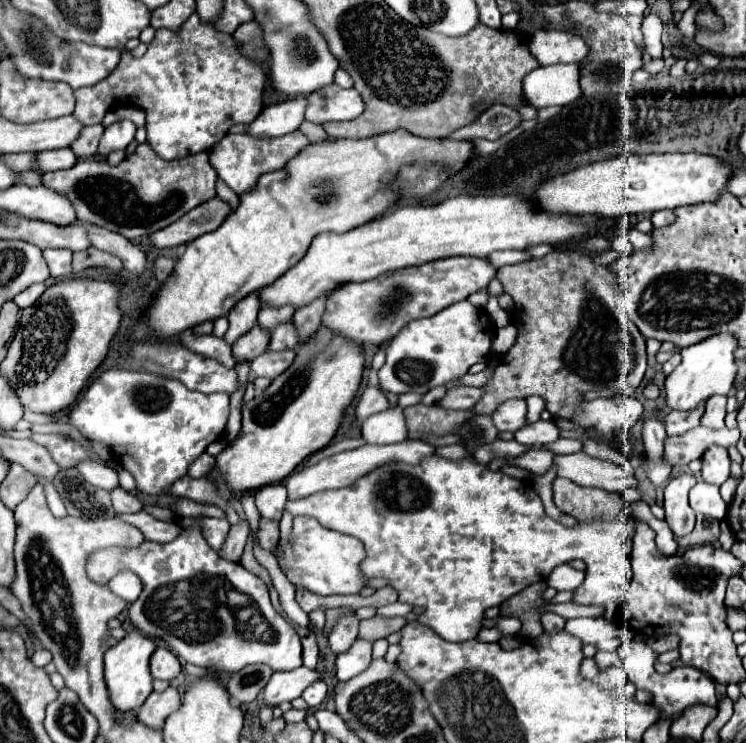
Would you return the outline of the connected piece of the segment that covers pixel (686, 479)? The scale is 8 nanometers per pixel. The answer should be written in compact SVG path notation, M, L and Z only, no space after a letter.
M685 472L675 476L665 486L665 522L675 534L675 540L679 536L685 536L695 526L695 512L689 504L689 492L697 484L695 474Z

